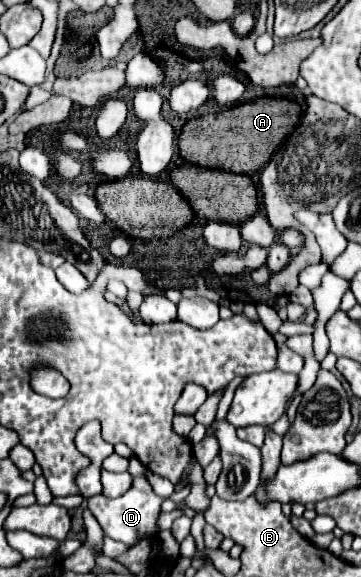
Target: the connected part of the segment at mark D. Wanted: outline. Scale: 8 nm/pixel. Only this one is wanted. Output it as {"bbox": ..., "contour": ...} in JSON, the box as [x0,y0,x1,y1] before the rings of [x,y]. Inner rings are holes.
{"bbox":[89,458,165,546],"contour":[[[131,458],[131,466],[129,470],[135,474],[135,482],[133,486],[119,498],[105,498],[103,494],[97,494],[97,496],[91,496],[89,498],[89,510],[93,512],[93,516],[97,518],[97,522],[101,524],[103,532],[107,538],[111,540],[117,540],[117,542],[123,542],[125,546],[135,546],[139,544],[141,540],[155,540],[157,534],[159,534],[159,528],[153,524],[159,520],[159,514],[161,514],[161,504],[165,498],[157,496],[153,492],[153,488],[149,486],[149,482],[143,478],[143,472],[145,468],[141,466],[141,462],[137,458]],[[153,528],[153,530],[151,530]]]}

